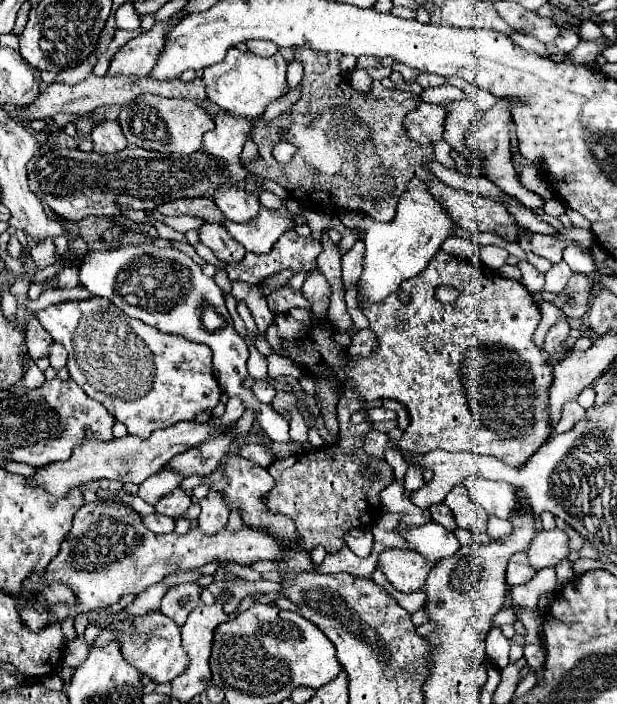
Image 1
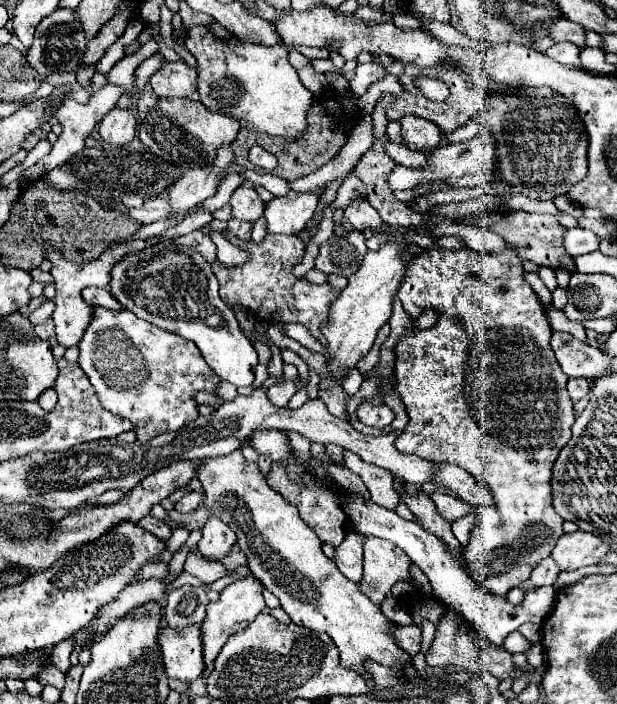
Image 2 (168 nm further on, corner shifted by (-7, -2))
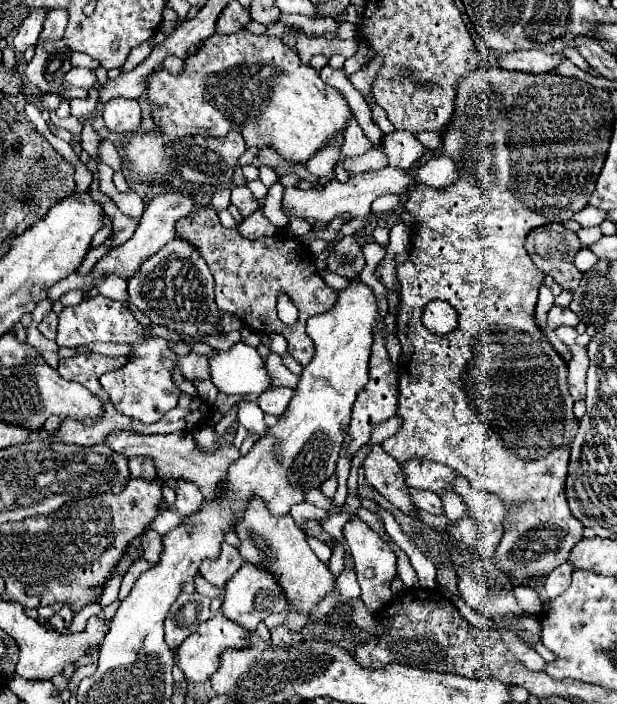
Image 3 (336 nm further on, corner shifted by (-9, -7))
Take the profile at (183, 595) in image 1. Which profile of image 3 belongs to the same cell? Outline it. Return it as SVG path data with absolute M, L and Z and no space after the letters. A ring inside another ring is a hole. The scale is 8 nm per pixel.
M182 593L164 621L166 625L166 643L172 651L180 647L180 643L196 633L196 627L210 617L210 599L198 593Z

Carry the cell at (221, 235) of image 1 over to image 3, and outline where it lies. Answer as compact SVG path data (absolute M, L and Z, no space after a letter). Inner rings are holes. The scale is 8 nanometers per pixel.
M260 207L256 213L248 215L248 217L240 223L238 231L240 231L244 237L248 237L248 239L258 239L258 237L262 237L262 235L274 235L274 233L278 231L278 227L268 221L268 217L262 213L262 207Z

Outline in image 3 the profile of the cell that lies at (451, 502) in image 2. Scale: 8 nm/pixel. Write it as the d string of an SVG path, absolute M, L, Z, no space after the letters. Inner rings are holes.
M408 487L408 495L410 495L410 499L412 499L416 509L424 509L424 511L428 511L432 515L442 515L444 513L438 493L420 491L420 489L414 489L414 487Z

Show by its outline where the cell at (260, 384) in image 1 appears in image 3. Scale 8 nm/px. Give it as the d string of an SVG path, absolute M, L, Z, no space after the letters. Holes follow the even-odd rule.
M288 387L268 389L258 397L258 407L268 415L282 415L288 401L292 399L292 395L294 395L294 391Z

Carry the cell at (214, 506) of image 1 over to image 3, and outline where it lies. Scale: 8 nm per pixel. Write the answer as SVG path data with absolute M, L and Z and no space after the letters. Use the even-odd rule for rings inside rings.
M222 543L222 551L218 559L208 559L200 565L200 575L216 585L216 587L224 587L228 579L232 579L232 575L240 569L242 565L242 557L238 553L238 549L230 547L228 543Z

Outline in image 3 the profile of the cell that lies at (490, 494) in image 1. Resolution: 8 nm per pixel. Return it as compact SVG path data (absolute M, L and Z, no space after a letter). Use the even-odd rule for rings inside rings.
M410 459L408 463L402 463L402 471L410 487L430 489L434 493L440 493L442 489L452 489L452 479L456 477L454 469L426 459Z

